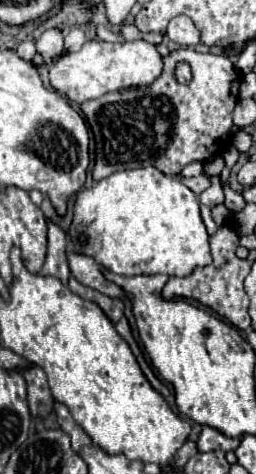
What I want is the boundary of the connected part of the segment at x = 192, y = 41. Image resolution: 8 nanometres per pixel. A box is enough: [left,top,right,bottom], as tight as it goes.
[167,16,201,46]

